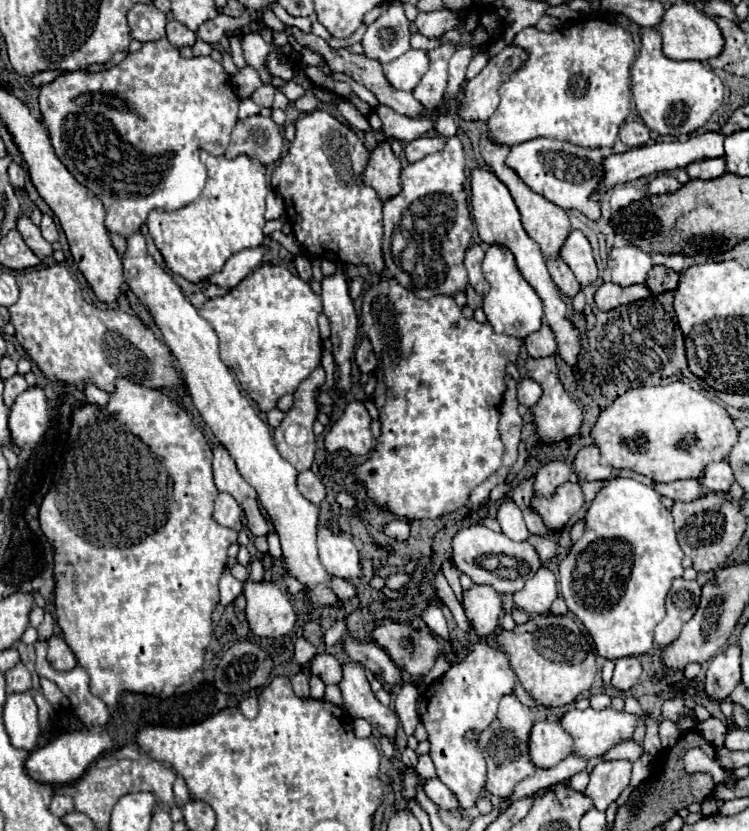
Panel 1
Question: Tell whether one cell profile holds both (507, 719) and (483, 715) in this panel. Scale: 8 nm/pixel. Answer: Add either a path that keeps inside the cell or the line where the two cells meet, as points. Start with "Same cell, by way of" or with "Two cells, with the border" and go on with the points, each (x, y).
Two cells, with the border (476, 737), (480, 735), (482, 731), (487, 730), (487, 728), (496, 720), (500, 701), (506, 695), (514, 694)

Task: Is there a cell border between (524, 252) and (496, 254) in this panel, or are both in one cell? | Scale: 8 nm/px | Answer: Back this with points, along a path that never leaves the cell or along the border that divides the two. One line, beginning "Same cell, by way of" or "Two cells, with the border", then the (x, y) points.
Two cells, with the border (490, 246), (500, 244), (510, 249), (514, 254), (520, 273), (534, 288), (534, 291), (538, 293), (538, 297), (540, 297), (543, 304)

